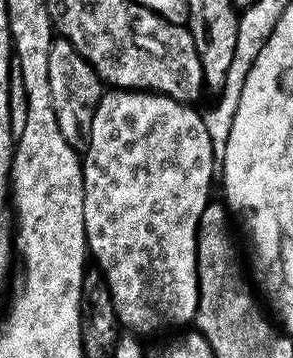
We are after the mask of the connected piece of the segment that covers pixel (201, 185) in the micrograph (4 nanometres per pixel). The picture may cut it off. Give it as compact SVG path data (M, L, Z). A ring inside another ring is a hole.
M114 89L102 92L99 107L95 107L95 119L91 119L91 143L85 146L81 163L83 175L83 227L85 244L90 258L95 260L96 268L105 276L107 287L111 291L117 320L126 330L134 334L157 333L160 329L169 329L172 325L185 325L197 316L197 228L203 211L211 200L209 192L215 189L215 157L213 161L213 137L205 126L205 121L196 113L192 104L176 101L161 93L150 93L136 89Z

